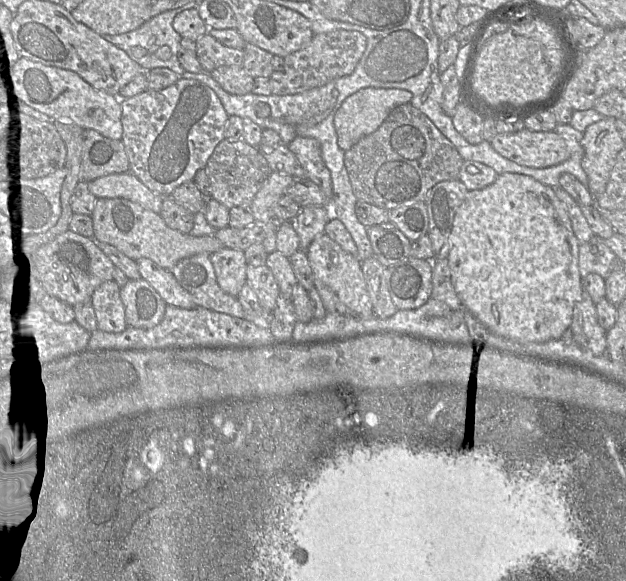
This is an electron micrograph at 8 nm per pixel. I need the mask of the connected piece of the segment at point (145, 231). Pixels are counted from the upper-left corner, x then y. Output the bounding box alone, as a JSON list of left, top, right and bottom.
[91,198,224,270]

